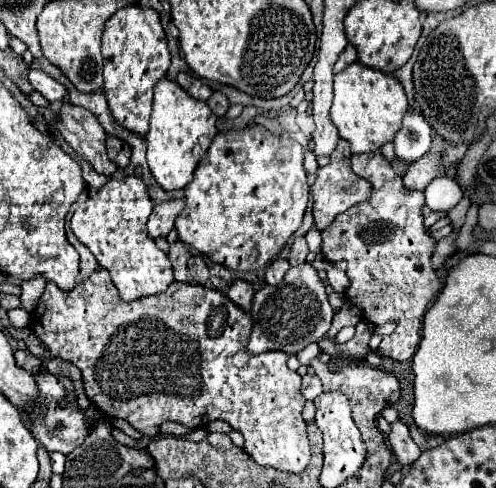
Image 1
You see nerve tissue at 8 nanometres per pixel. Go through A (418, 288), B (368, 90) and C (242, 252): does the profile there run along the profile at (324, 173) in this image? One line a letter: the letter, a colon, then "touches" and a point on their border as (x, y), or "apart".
A: touches (355, 203)
B: touches (348, 143)
C: touches (310, 188)

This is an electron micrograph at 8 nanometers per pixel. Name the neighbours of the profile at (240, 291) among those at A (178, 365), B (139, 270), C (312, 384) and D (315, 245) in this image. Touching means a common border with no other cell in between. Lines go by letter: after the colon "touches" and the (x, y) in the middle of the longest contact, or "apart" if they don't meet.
A: touches (236, 305)
B: apart
C: apart
D: apart

